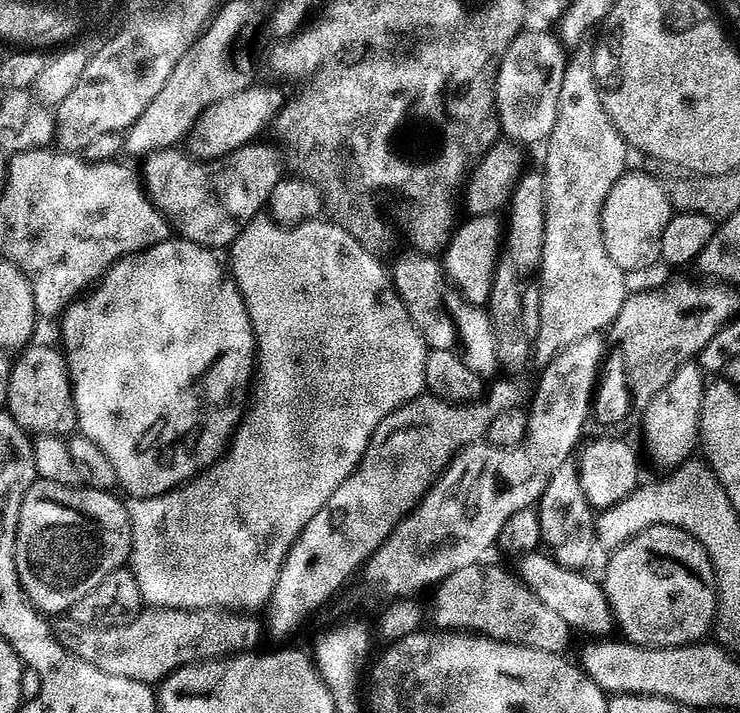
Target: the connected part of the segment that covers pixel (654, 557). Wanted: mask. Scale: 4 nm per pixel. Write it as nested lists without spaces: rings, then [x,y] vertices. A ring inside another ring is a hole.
[[[654,525],[640,536],[623,545],[613,560],[609,562],[608,570],[602,577],[604,593],[612,607],[612,614],[618,628],[624,631],[623,636],[630,644],[649,650],[680,650],[685,647],[684,640],[676,636],[676,631],[683,624],[691,622],[695,616],[713,617],[717,609],[717,591],[715,574],[711,559],[706,550],[691,534],[670,525]]]

